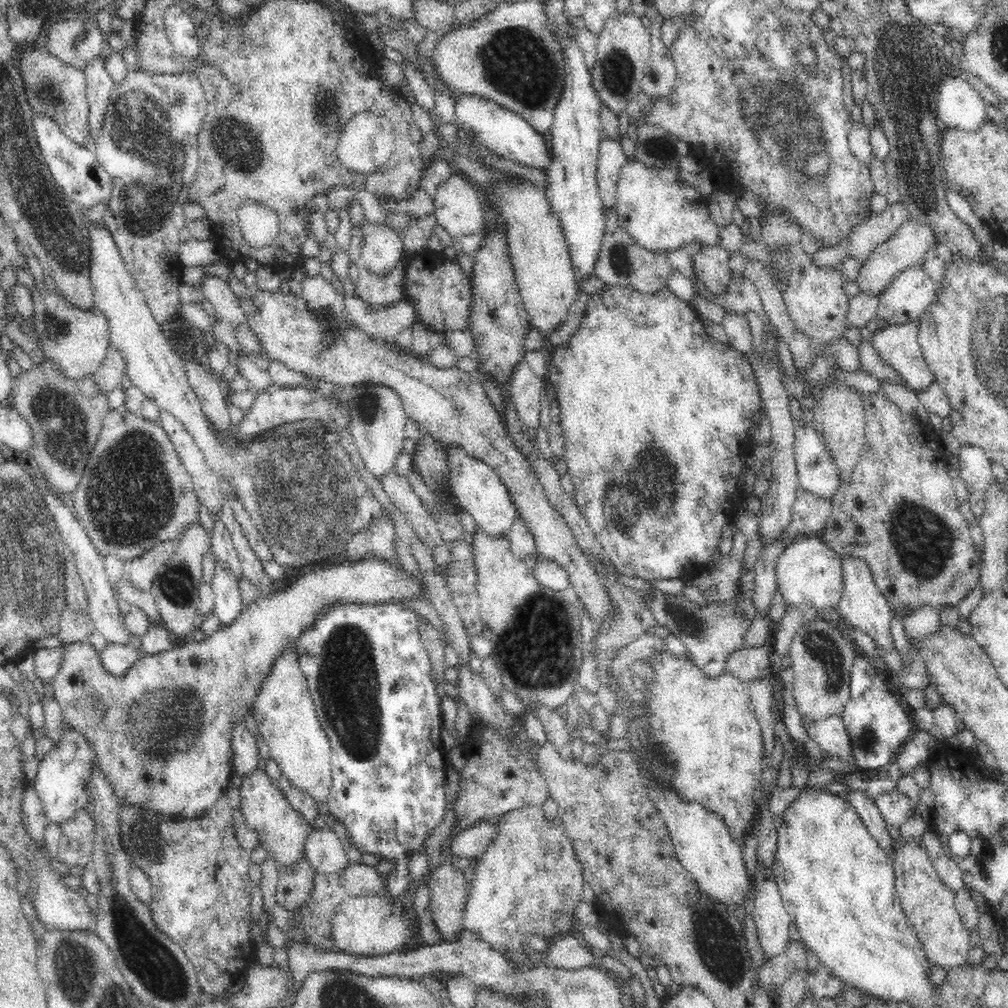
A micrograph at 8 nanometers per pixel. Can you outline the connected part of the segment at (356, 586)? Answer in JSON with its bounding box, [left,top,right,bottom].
[52,559,422,821]

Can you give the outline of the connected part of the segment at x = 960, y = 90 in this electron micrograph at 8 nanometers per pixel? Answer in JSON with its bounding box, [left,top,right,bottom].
[933,76,989,133]

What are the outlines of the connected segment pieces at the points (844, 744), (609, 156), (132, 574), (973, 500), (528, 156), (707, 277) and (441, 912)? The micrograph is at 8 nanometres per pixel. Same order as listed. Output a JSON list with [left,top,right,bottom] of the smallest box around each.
[[800,714,852,763],[597,137,627,210],[120,541,174,590],[958,445,992,519],[454,95,552,172],[692,246,731,295],[430,864,471,941]]

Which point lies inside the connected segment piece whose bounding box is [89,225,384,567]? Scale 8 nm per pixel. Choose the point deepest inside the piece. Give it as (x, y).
(298, 474)

